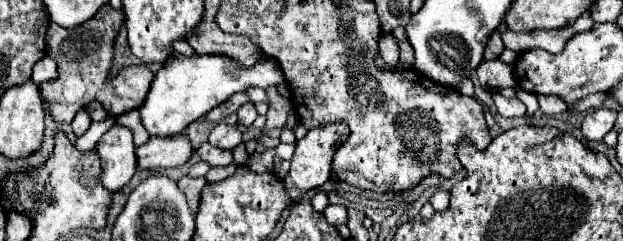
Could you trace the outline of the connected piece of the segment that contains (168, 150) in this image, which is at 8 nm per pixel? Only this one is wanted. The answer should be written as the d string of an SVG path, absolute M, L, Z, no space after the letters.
M187 135L179 137L151 137L145 145L137 147L139 169L169 169L185 165L193 155Z

